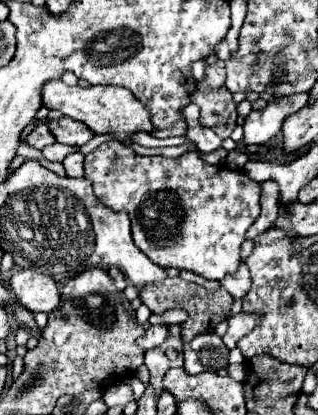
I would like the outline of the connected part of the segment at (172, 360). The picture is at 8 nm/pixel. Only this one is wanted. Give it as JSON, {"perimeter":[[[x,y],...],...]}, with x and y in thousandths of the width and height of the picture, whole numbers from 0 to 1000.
{"perimeter":[[[544,781],[531,786],[531,805],[519,814],[519,824],[494,839],[475,839],[456,848],[456,882],[475,896],[475,930],[494,940],[494,954],[506,954],[513,945],[513,906],[525,901],[531,887],[544,882],[575,882],[575,858],[569,858],[569,781]]]}

